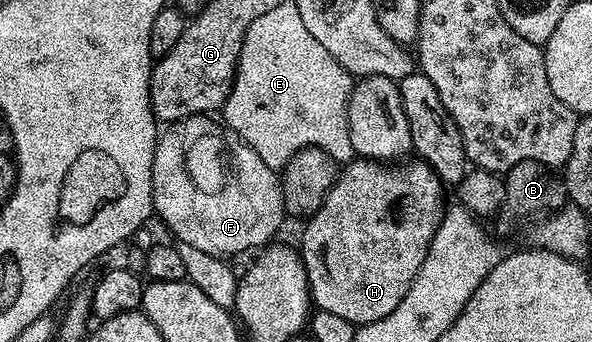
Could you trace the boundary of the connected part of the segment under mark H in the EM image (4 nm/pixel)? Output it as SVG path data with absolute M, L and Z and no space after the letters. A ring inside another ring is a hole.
M364 158L346 163L323 206L304 221L305 233L301 236L299 251L307 270L309 295L320 311L335 314L351 326L379 322L379 318L387 318L387 314L403 302L403 294L411 290L411 282L415 282L415 274L419 274L419 266L423 266L423 258L427 258L431 238L435 238L435 230L439 230L439 222L447 207L446 185L431 166L416 163L394 166Z

